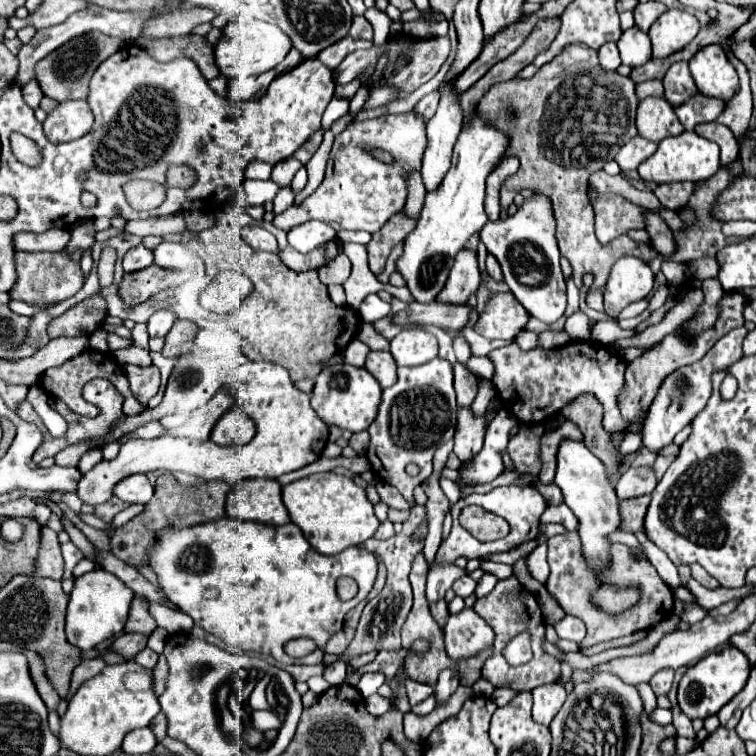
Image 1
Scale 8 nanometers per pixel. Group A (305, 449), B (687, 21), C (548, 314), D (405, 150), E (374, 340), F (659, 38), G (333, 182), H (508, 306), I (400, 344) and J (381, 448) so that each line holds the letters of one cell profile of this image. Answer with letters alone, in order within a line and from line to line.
A
B F
C
D G
E
H
I
J

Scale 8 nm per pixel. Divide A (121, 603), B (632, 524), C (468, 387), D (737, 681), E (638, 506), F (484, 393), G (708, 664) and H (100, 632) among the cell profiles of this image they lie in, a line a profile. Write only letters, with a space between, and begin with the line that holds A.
A H
B E
C
D G
F

